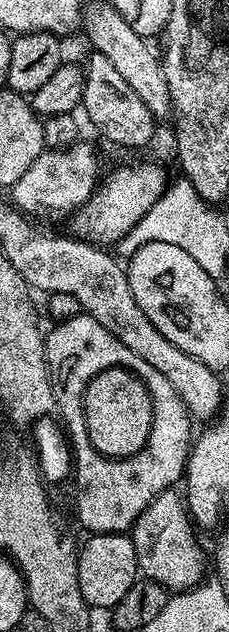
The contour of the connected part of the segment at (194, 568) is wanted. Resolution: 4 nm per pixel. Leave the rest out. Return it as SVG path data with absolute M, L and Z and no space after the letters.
M169 488L160 491L148 504L148 508L140 512L132 527L132 537L141 577L151 583L158 583L167 591L181 592L193 590L207 577L208 558L202 555L202 546L196 542L190 528L192 520L188 515L187 503L175 490Z

